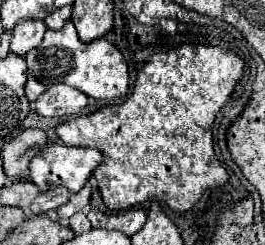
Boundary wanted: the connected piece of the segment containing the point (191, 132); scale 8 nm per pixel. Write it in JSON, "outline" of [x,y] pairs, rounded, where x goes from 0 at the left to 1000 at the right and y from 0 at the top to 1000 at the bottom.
{"outline":[[[691,180],[660,204],[577,220],[525,294],[502,376],[457,433],[389,433],[351,465],[238,498],[215,514],[215,555],[245,596],[381,612],[389,653],[351,718],[411,857],[479,857],[577,808],[623,824],[653,865],[706,865],[751,824],[781,767],[849,759],[864,735],[857,694],[811,645],[796,531],[819,457],[849,433],[909,327],[917,278],[925,253],[894,220],[781,180]]]}

